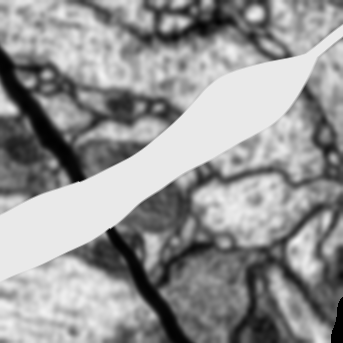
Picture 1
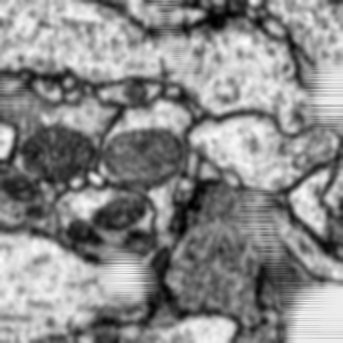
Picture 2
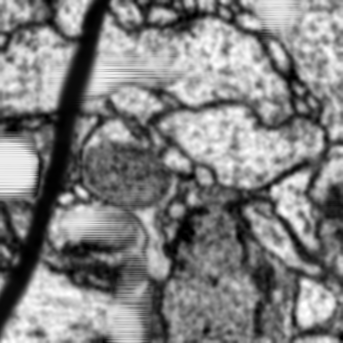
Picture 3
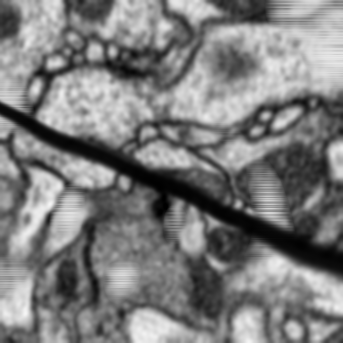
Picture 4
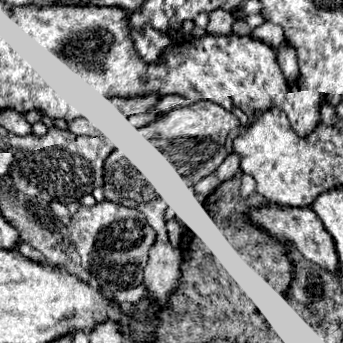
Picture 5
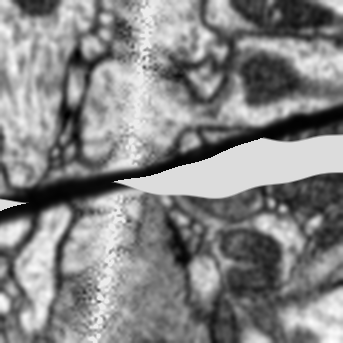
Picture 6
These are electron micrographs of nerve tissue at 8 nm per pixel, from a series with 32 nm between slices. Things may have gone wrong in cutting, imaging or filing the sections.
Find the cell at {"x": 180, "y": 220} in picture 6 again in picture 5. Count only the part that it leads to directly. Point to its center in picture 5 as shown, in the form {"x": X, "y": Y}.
{"x": 208, "y": 185}

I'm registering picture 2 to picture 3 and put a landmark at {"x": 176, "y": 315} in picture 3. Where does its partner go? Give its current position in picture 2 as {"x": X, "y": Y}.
{"x": 176, "y": 286}

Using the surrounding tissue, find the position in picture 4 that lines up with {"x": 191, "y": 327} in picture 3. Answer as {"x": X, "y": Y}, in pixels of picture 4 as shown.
{"x": 162, "y": 294}

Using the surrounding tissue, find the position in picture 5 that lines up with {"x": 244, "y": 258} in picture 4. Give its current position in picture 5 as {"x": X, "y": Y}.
{"x": 110, "y": 288}

